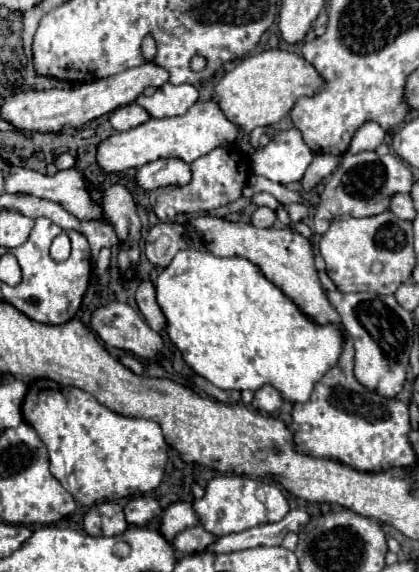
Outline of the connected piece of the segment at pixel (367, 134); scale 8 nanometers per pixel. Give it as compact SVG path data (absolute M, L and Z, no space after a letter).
M366 122L358 128L358 132L352 138L352 144L348 148L348 152L360 152L360 150L376 150L386 138L386 132L382 130L380 124L376 122Z

